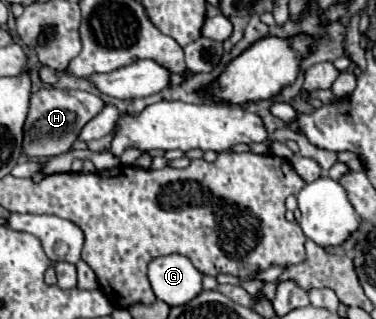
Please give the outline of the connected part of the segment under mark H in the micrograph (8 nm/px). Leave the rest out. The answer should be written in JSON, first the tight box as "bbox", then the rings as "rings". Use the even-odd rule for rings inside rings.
{"bbox":[23,88,105,158],"rings":[[[41,88],[31,96],[29,114],[23,126],[23,154],[29,158],[51,158],[65,154],[73,148],[79,138],[81,128],[101,112],[105,102],[95,94],[81,90],[61,90],[61,88]]]}

